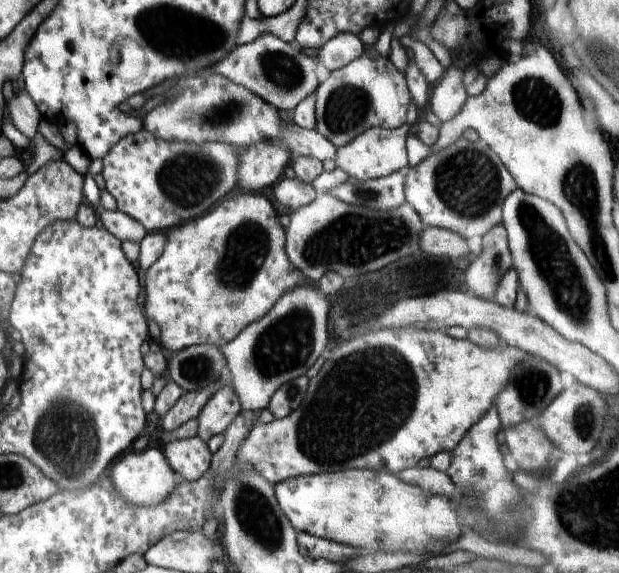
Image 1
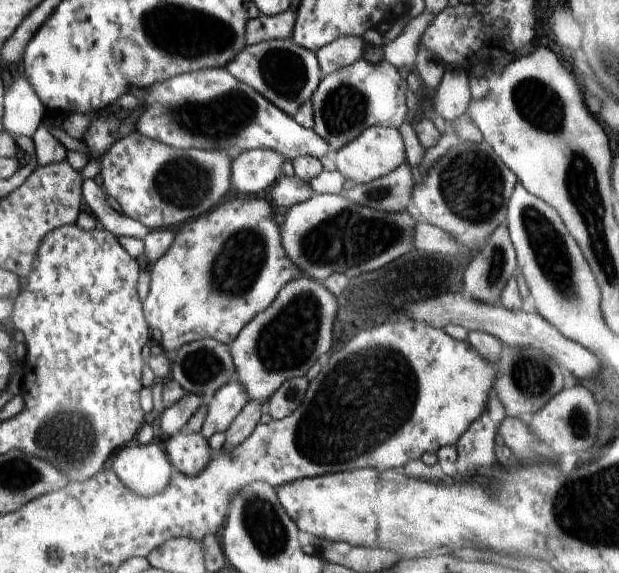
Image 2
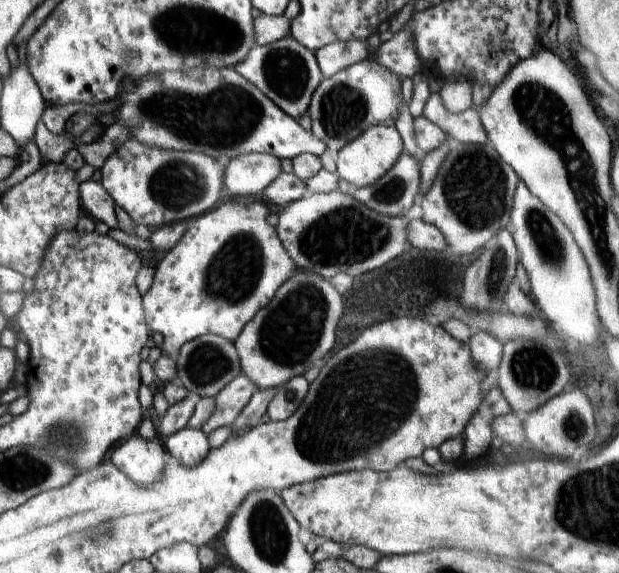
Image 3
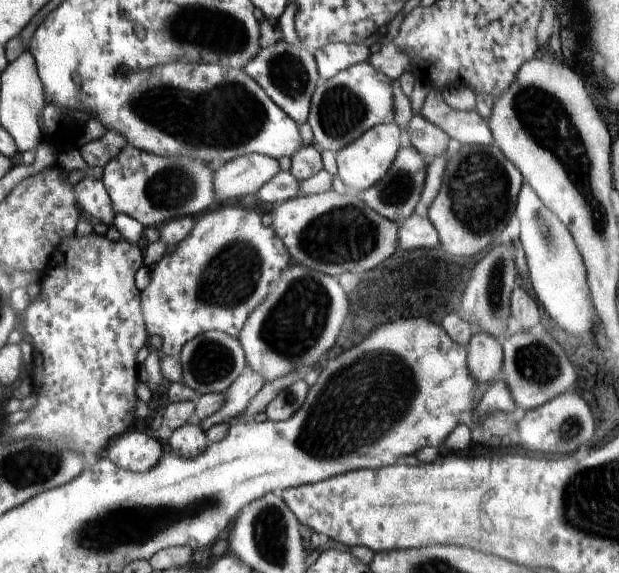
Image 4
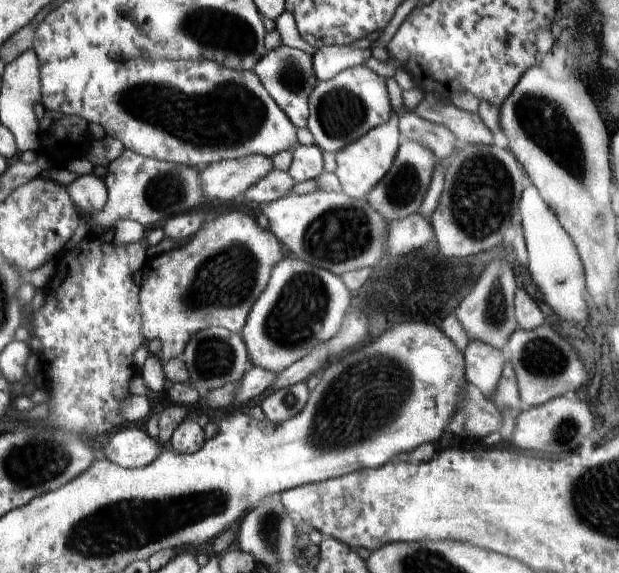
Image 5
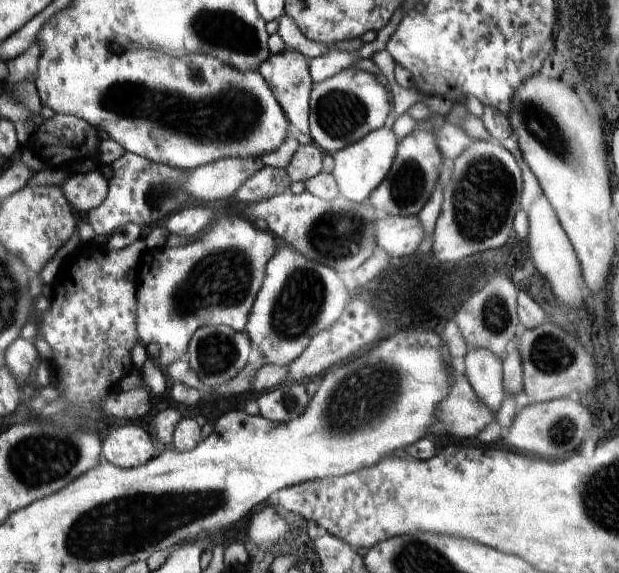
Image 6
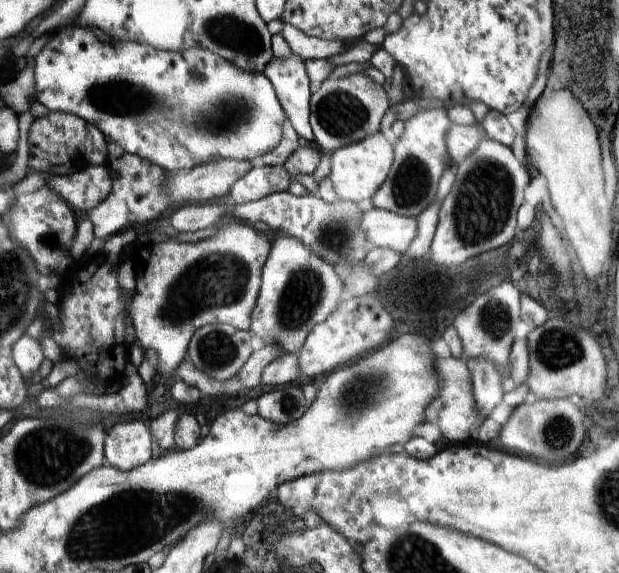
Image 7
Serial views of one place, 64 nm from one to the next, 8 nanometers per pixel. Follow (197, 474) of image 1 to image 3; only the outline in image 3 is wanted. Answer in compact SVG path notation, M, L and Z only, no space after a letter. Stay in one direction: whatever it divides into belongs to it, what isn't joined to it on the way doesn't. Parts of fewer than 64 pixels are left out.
M189 426L169 437L166 448L170 457L174 457L176 461L188 468L194 468L201 463L211 451L208 436L200 429L192 429Z

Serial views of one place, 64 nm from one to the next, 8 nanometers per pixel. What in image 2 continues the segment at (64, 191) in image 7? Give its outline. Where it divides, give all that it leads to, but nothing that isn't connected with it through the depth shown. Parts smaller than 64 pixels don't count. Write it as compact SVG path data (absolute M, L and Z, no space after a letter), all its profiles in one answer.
M94 179L84 180L84 200L87 209L97 218L100 226L116 233L116 236L131 236L145 241L151 228L126 213L120 213L110 206L109 193Z

